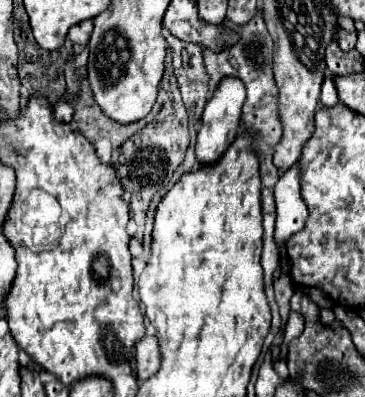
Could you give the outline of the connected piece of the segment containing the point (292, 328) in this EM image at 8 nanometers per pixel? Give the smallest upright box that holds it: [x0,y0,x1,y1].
[273,312,305,363]

